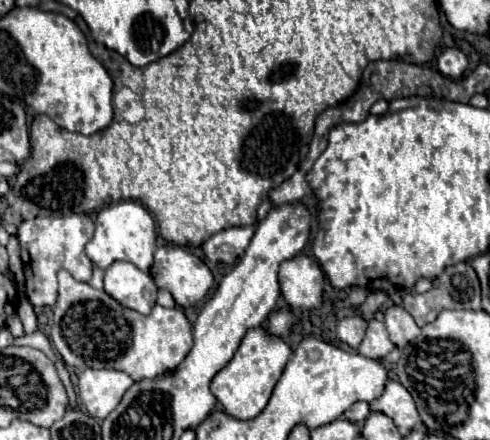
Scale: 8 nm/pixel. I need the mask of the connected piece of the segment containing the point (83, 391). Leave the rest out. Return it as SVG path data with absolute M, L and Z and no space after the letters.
M86 368L78 378L78 398L90 416L104 420L132 384L134 380L126 372Z

